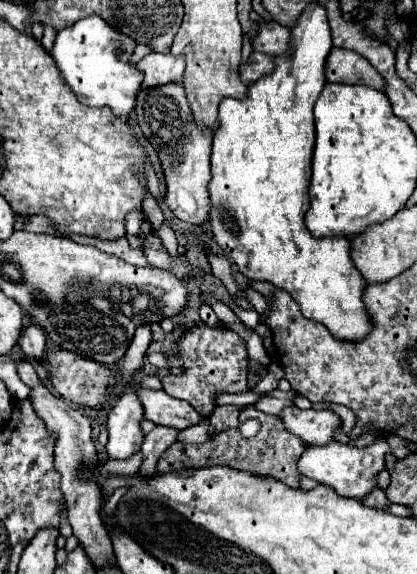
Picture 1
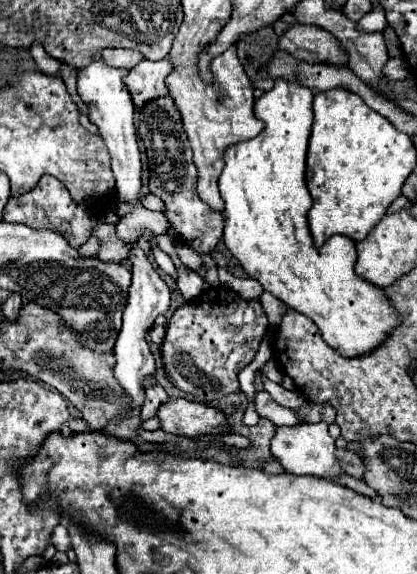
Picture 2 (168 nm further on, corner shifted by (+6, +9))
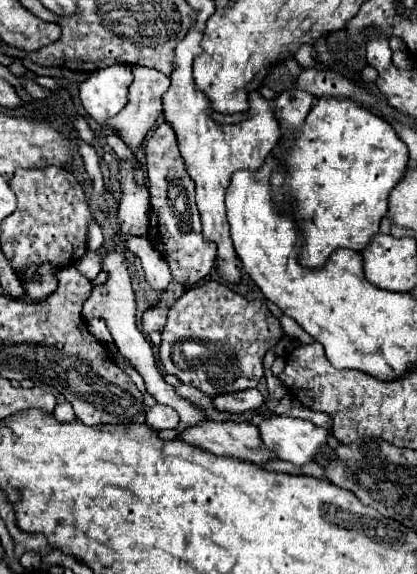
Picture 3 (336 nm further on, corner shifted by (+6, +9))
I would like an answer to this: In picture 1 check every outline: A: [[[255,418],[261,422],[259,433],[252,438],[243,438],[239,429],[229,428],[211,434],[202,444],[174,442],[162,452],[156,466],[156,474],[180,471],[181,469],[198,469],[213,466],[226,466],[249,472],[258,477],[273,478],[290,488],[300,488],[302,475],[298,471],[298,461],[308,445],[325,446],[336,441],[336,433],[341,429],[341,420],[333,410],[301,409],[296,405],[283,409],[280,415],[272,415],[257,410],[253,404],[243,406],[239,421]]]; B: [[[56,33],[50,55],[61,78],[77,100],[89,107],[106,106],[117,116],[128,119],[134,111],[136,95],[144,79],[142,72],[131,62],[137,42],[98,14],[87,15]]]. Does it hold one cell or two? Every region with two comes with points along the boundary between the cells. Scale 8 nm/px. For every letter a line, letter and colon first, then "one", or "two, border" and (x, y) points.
A: two, border (279, 415), (278, 417), (282, 423), (307, 445)
B: one

